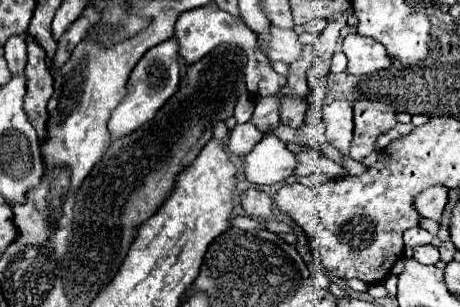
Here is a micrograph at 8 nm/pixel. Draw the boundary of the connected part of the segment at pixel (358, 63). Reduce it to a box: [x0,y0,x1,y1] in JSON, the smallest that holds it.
[343,33,391,75]

